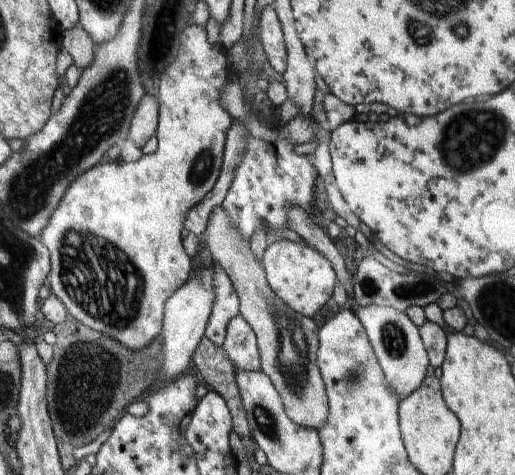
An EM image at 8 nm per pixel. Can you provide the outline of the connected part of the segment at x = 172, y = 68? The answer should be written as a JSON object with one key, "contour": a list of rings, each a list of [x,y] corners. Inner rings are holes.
{"contour":[[[197,25],[187,26],[180,34],[180,48],[174,58],[174,62],[166,68],[166,72],[160,76],[160,93],[157,102],[159,103],[159,124],[155,137],[158,139],[158,150],[155,154],[144,154],[140,160],[132,163],[123,163],[120,159],[111,161],[105,159],[94,169],[81,175],[67,190],[59,206],[54,210],[52,217],[49,217],[49,224],[45,227],[40,238],[41,244],[52,254],[52,266],[50,275],[47,277],[50,282],[50,291],[58,300],[68,308],[68,312],[86,324],[88,328],[96,330],[105,336],[112,336],[121,346],[130,350],[144,349],[150,342],[153,342],[162,333],[163,313],[166,300],[181,288],[190,278],[192,272],[192,260],[183,248],[181,232],[188,212],[196,207],[209,194],[217,182],[219,171],[223,162],[223,151],[227,133],[233,124],[229,113],[219,103],[219,92],[224,82],[230,77],[230,66],[226,61],[227,52],[220,46],[210,45],[207,42],[207,33],[204,27]]]}

